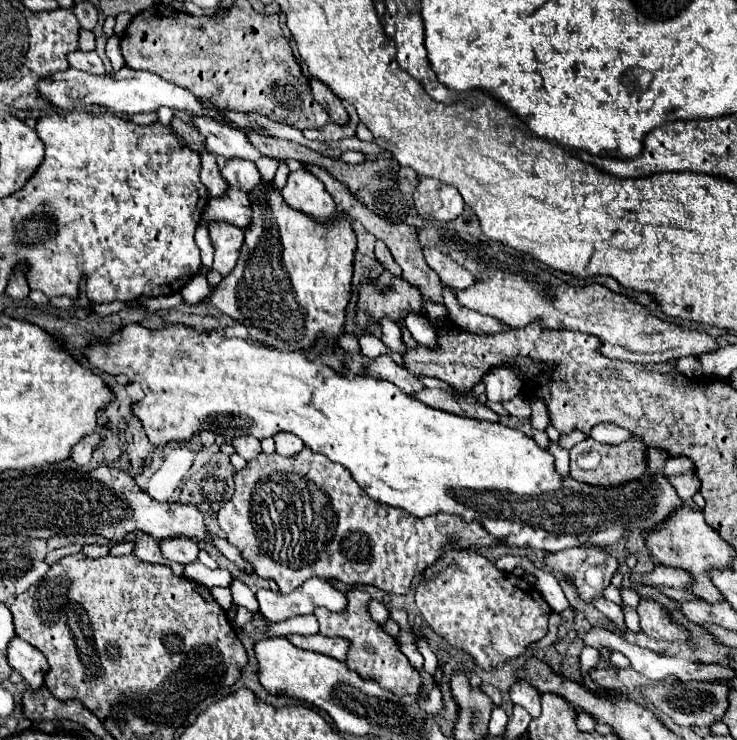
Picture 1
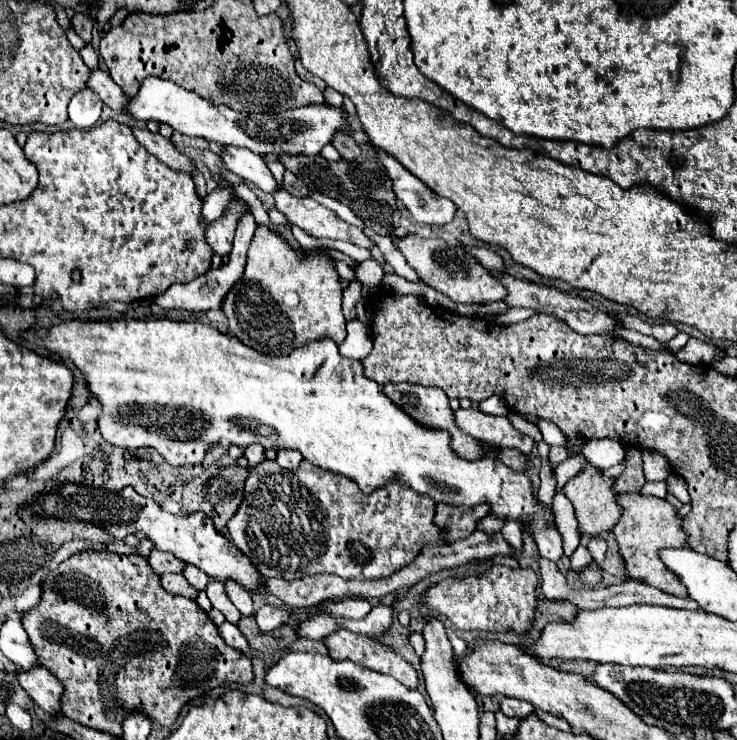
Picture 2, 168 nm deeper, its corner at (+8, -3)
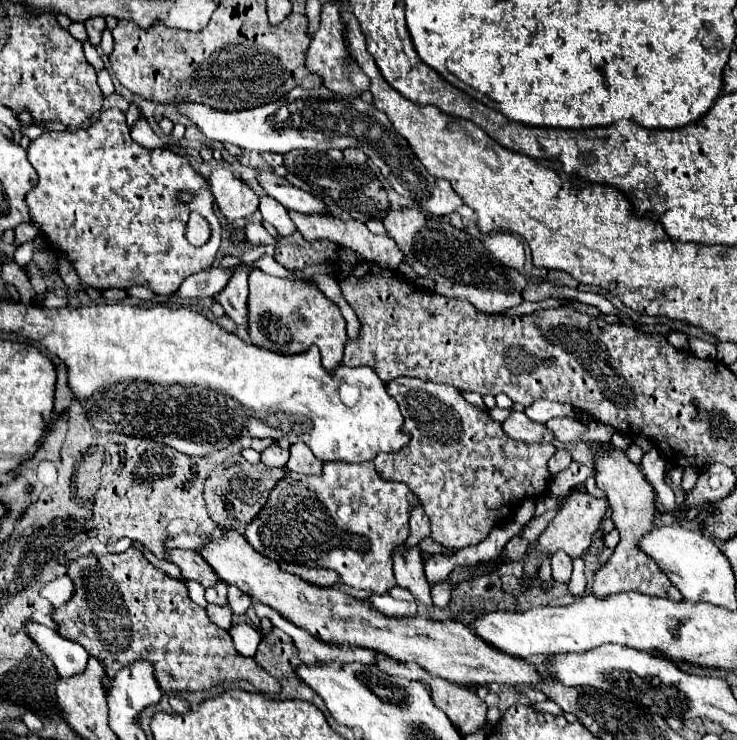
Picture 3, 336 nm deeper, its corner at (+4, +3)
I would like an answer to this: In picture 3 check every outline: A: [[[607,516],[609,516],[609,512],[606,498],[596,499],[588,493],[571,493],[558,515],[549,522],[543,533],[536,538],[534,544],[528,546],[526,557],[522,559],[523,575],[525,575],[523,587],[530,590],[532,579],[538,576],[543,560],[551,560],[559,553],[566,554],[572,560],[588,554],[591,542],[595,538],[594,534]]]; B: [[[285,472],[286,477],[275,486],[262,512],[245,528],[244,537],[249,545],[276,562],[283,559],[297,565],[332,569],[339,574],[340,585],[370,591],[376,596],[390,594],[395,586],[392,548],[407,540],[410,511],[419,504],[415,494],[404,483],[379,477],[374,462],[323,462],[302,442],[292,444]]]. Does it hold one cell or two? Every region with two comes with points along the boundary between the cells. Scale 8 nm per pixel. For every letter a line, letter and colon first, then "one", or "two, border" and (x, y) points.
A: one
B: two, border (324, 462), (322, 472), (318, 475), (302, 475), (299, 472), (286, 470)

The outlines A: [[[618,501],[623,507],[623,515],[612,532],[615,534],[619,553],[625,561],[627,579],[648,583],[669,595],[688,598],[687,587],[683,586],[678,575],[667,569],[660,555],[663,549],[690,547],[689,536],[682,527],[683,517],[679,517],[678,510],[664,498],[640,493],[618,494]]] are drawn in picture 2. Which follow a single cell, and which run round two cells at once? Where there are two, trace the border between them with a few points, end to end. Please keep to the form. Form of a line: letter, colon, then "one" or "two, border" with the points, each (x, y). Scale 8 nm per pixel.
A: one

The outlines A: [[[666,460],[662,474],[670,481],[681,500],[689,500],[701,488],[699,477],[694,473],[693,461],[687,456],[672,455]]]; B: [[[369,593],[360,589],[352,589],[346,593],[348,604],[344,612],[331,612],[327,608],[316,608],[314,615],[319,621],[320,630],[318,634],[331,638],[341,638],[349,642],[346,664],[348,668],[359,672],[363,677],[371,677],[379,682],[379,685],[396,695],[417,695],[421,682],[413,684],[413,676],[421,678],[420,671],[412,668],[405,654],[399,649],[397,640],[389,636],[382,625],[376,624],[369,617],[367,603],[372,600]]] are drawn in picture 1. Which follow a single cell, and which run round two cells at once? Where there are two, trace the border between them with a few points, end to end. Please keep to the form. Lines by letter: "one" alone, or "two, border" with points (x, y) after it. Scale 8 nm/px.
A: two, border (693, 471), (679, 473), (666, 476)
B: one

